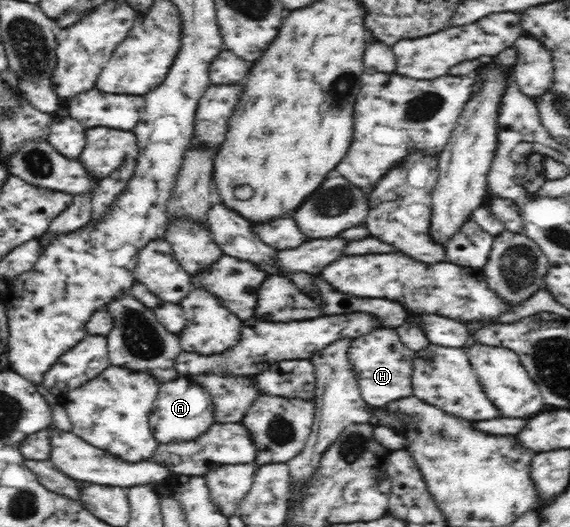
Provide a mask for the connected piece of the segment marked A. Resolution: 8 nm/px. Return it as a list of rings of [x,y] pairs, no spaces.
[[[186,376],[170,381],[160,384],[159,394],[149,418],[151,430],[155,438],[165,444],[173,440],[195,440],[201,432],[205,432],[213,424],[215,409],[211,403],[211,395]]]

